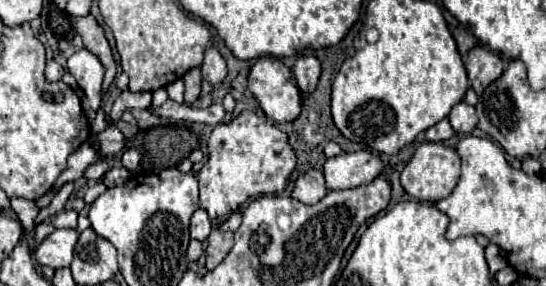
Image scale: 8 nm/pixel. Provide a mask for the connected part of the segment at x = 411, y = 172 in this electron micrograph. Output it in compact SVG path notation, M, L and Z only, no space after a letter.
M425 141L417 147L415 155L401 171L401 185L411 197L415 197L419 201L435 203L439 199L445 199L455 189L459 177L461 177L461 157L457 155L457 151L443 143Z

